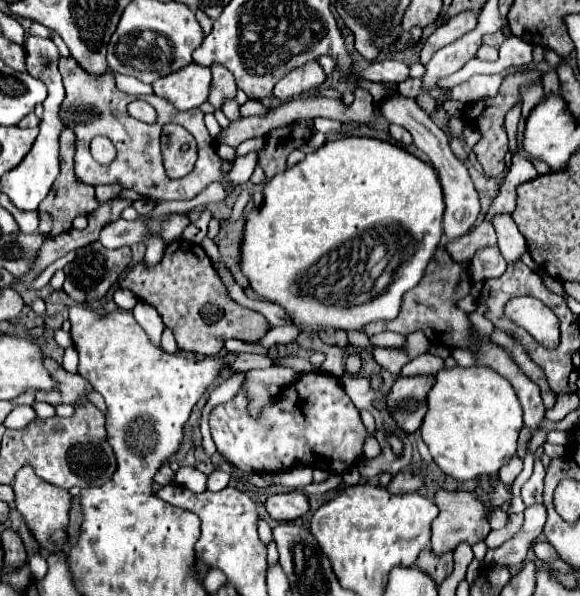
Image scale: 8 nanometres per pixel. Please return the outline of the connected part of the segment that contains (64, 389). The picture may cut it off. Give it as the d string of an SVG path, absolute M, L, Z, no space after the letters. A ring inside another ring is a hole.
M45 359L45 367L49 369L49 373L59 381L59 387L51 393L45 391L37 391L35 399L37 401L45 401L49 405L61 405L61 403L69 403L75 405L75 401L79 401L81 395L81 377L77 373L69 373L63 369L63 365L59 365L55 359Z

